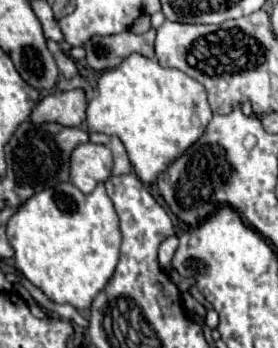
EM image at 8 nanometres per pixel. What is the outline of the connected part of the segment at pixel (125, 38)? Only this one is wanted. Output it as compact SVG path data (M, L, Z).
M150 29L148 33L142 35L136 35L132 31L122 31L108 37L96 35L88 43L84 43L86 63L96 71L104 71L116 67L126 55L134 51L146 57L154 57L154 37L156 37L156 29Z

